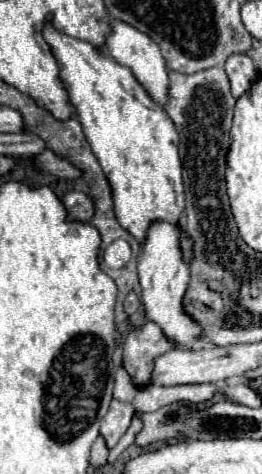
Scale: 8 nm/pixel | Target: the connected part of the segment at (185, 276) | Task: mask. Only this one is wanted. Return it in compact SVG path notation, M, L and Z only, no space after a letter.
M157 220L149 226L145 242L141 244L141 254L137 258L137 270L141 280L141 300L147 312L147 318L161 326L161 330L167 334L167 338L177 344L179 348L189 348L189 342L199 340L201 326L183 312L183 294L189 284L189 264L183 258L181 250L181 238L183 230L175 224Z

